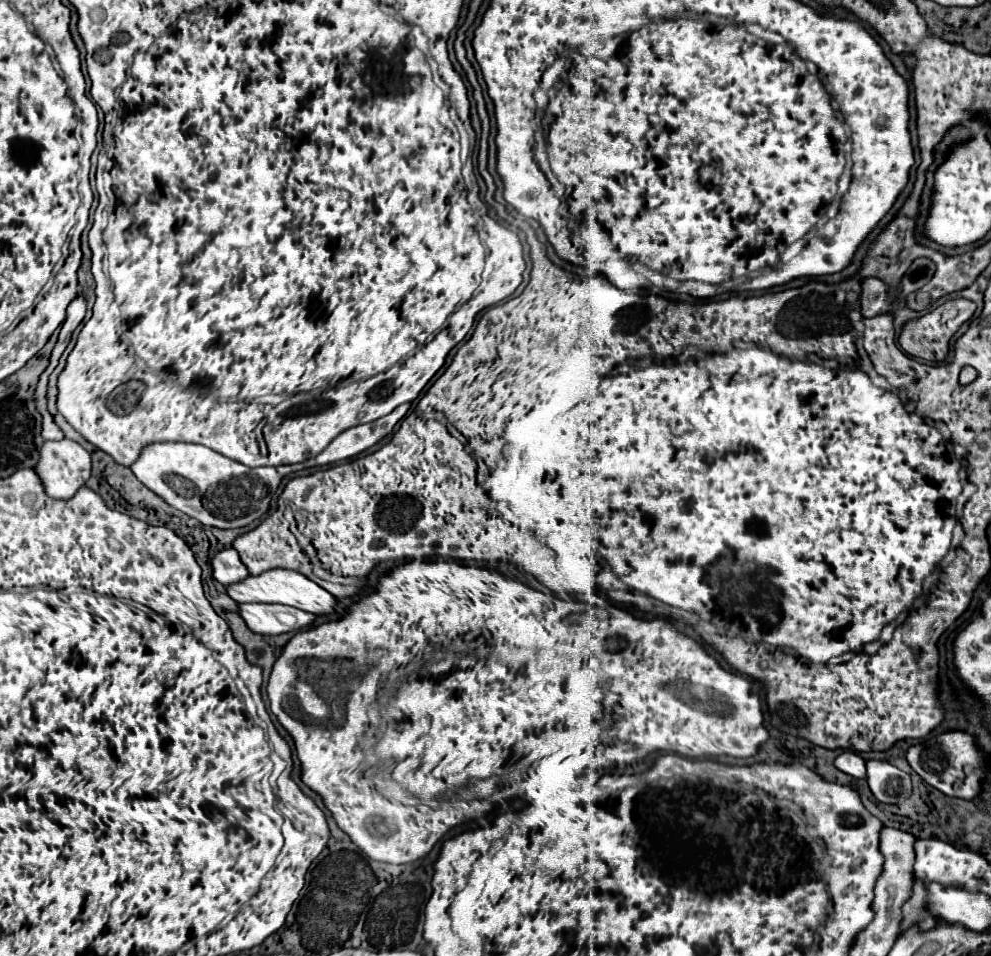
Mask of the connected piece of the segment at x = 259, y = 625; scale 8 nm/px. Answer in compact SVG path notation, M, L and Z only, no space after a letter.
M265 603L239 605L239 615L245 619L251 631L261 635L281 635L299 631L315 621L313 613L299 611L287 605L265 605Z

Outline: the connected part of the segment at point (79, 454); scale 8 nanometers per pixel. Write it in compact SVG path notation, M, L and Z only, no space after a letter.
M71 439L47 441L41 447L37 473L41 473L47 495L69 499L91 477L91 455Z

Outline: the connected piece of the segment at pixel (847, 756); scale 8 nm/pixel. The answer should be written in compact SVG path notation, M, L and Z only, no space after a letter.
M843 751L837 759L835 759L837 769L857 777L857 779L865 779L867 777L867 767L865 767L865 759L861 755L857 755L855 751Z

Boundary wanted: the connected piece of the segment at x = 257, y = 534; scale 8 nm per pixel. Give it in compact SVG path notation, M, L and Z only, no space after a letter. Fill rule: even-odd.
M281 497L281 505L279 505L279 509L273 515L269 515L257 529L237 537L233 541L233 547L239 551L239 557L247 565L251 575L261 575L261 573L265 573L269 569L293 569L293 571L301 569L303 575L307 575L313 581L321 583L323 579L319 579L313 573L309 573L309 557L303 553L301 545L297 545L297 539L289 531L289 521L285 519L283 509L285 509L285 497ZM267 531L269 531L269 535L267 535Z

